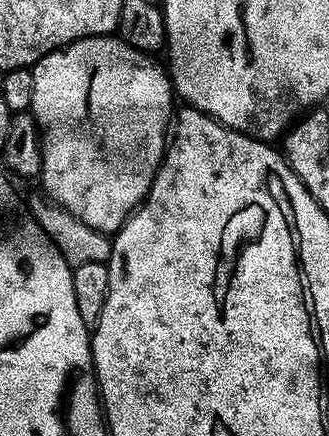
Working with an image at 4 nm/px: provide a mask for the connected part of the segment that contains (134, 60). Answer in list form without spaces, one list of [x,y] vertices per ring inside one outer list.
[[[94,35],[91,39],[76,39],[73,43],[65,43],[44,55],[31,68],[34,77],[32,93],[32,106],[30,114],[35,126],[44,130],[42,135],[42,154],[38,159],[38,179],[44,182],[44,191],[47,198],[57,208],[63,209],[73,218],[80,220],[85,226],[99,233],[109,233],[115,229],[123,228],[130,216],[137,210],[136,207],[148,195],[152,182],[156,179],[156,170],[164,159],[164,146],[168,143],[168,122],[172,119],[172,99],[174,100],[174,88],[167,70],[164,71],[156,63],[151,63],[149,56],[143,51],[135,51],[132,46],[119,37],[112,35]]]

